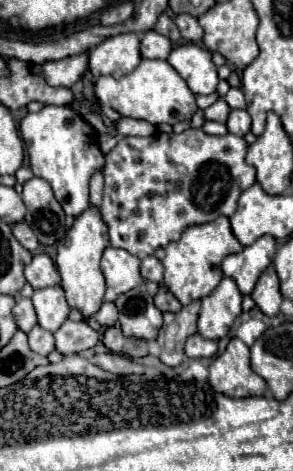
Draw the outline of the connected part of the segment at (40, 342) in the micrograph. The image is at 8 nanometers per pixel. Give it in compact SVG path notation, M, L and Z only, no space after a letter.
M36 325L30 333L28 333L28 343L30 343L30 349L36 351L38 355L48 355L54 351L54 335L40 329L40 325Z

